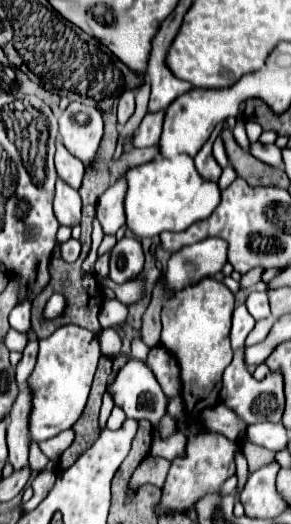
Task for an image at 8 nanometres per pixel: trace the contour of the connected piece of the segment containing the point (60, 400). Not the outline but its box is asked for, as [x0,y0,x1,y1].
[26,324,100,442]

